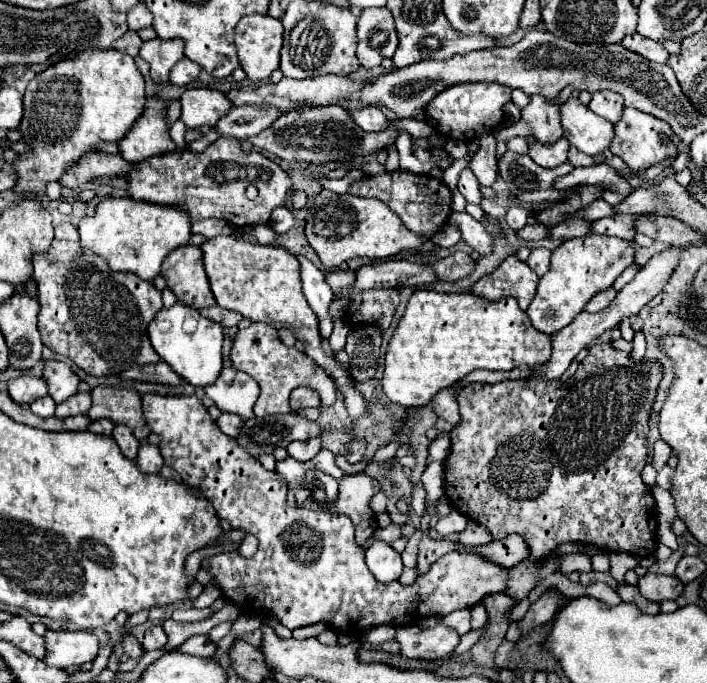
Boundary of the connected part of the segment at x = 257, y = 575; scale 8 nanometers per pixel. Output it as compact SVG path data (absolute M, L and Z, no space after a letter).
M144 395L142 411L152 433L162 437L158 447L164 463L178 471L188 487L198 487L198 491L202 491L202 495L214 505L218 517L226 519L232 529L242 529L258 537L260 551L252 559L244 559L236 551L202 559L202 569L212 575L212 583L224 593L224 599L228 603L234 603L238 609L242 607L250 615L254 613L258 617L264 617L262 613L272 613L288 629L324 621L330 629L336 629L340 633L362 635L372 627L404 623L418 625L428 617L448 615L456 609L472 607L482 597L498 593L504 587L506 569L472 553L448 553L440 557L412 585L402 585L400 581L380 583L364 563L364 549L352 537L352 521L346 519L346 515L290 507L286 501L286 481L282 481L276 471L264 469L258 459L242 451L242 447L238 447L232 437L224 435L196 397Z

